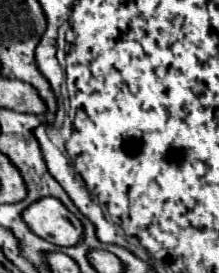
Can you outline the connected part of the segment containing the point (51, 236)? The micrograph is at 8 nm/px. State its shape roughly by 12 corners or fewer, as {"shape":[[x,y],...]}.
{"shape":[[54,197],[34,201],[22,219],[60,247],[76,245],[82,223]]}

